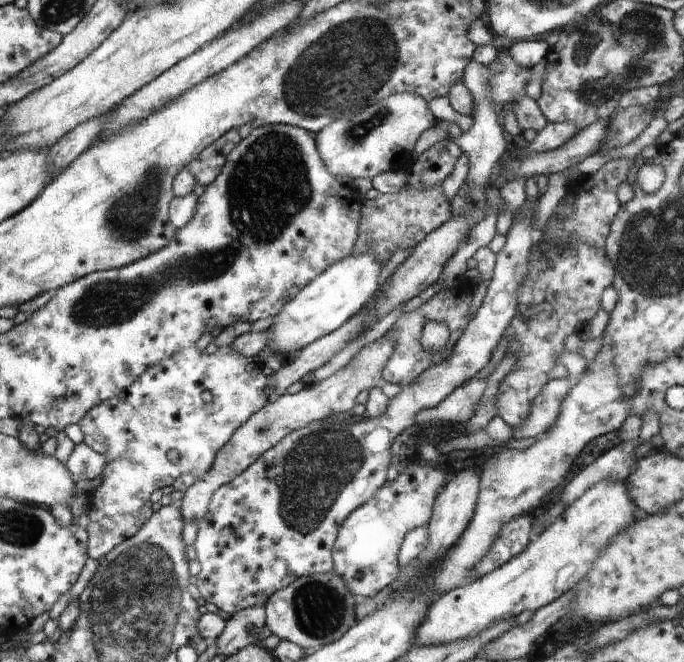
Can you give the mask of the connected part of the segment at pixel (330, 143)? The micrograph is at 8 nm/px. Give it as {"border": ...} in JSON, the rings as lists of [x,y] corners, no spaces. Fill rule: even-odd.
{"border":[[[396,92],[384,100],[378,100],[376,104],[370,104],[358,114],[352,114],[350,118],[338,118],[332,120],[326,128],[316,133],[314,144],[318,150],[318,156],[322,158],[322,164],[332,176],[350,176],[350,178],[370,178],[372,180],[380,173],[400,171],[402,168],[409,171],[414,163],[414,150],[418,139],[428,128],[437,123],[434,114],[428,108],[428,102],[412,92]]]}

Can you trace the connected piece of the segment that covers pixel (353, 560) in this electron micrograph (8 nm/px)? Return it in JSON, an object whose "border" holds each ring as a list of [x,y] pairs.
{"border":[[[410,464],[394,480],[387,481],[368,502],[358,506],[342,522],[332,547],[334,571],[354,596],[372,598],[398,578],[398,553],[404,537],[416,527],[426,527],[434,501],[450,480],[450,471],[427,464]]]}

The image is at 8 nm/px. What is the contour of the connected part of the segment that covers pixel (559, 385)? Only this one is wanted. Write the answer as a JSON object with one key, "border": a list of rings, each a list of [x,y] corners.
{"border":[[[552,379],[548,381],[539,394],[534,398],[534,402],[528,418],[520,424],[518,428],[512,428],[512,437],[515,440],[521,436],[528,438],[538,436],[542,432],[548,432],[560,414],[562,401],[566,398],[570,390],[567,379]]]}

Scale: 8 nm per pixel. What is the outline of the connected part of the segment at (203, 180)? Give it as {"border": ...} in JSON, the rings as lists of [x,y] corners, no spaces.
{"border":[[[230,128],[226,134],[222,134],[218,140],[209,144],[194,160],[190,161],[188,170],[198,184],[208,186],[216,180],[221,168],[226,164],[228,154],[234,150],[241,139],[238,128]]]}

